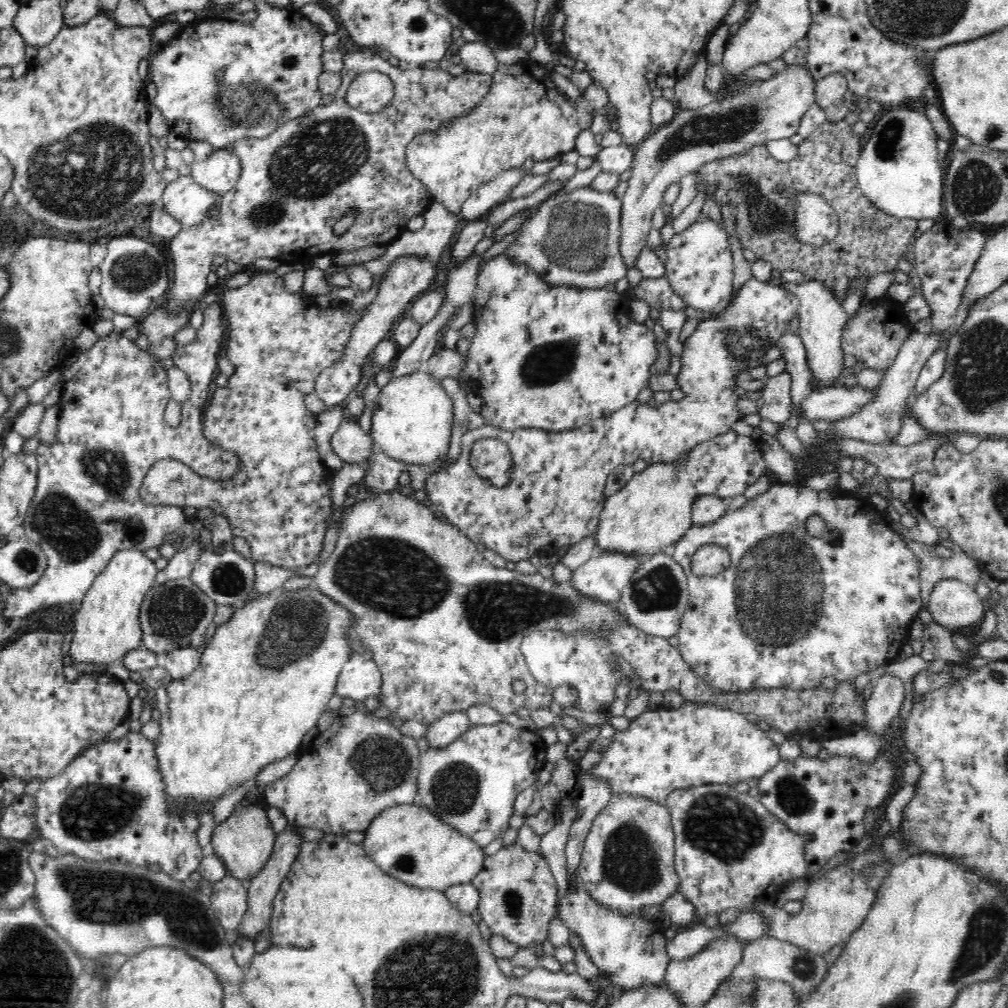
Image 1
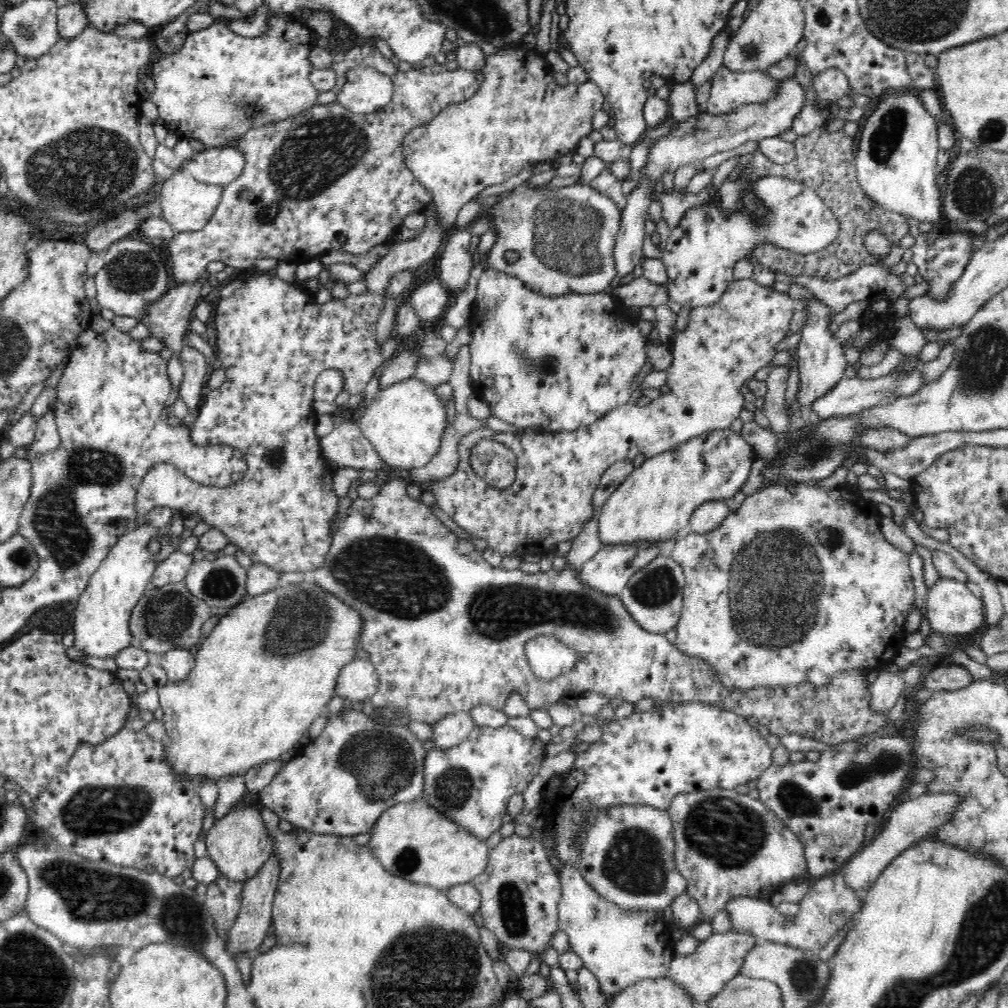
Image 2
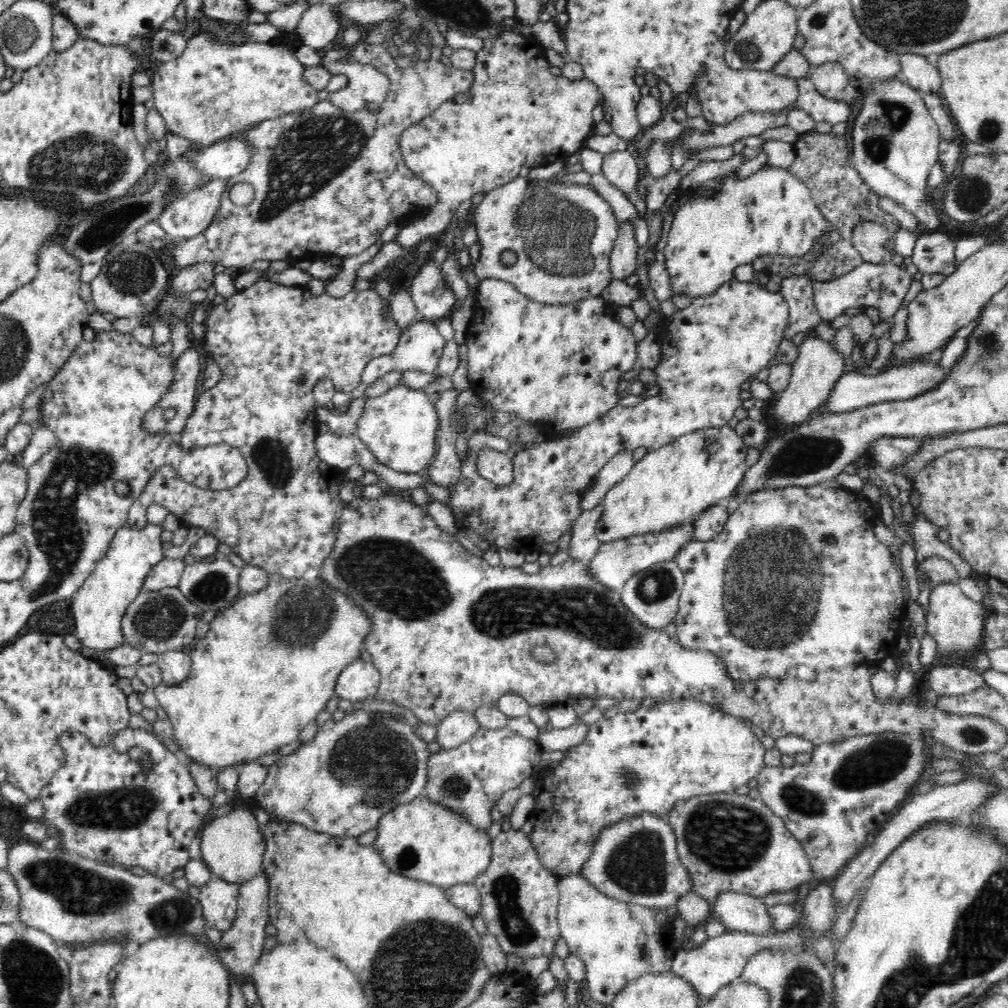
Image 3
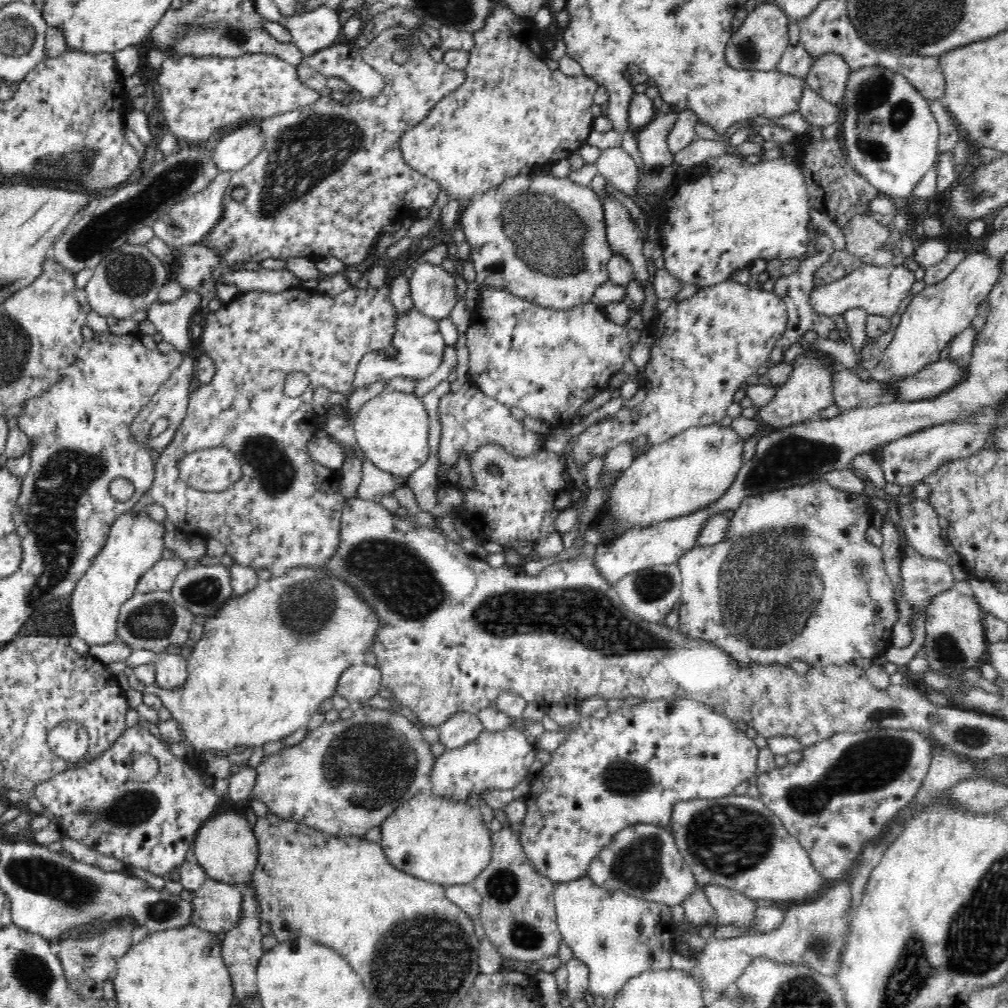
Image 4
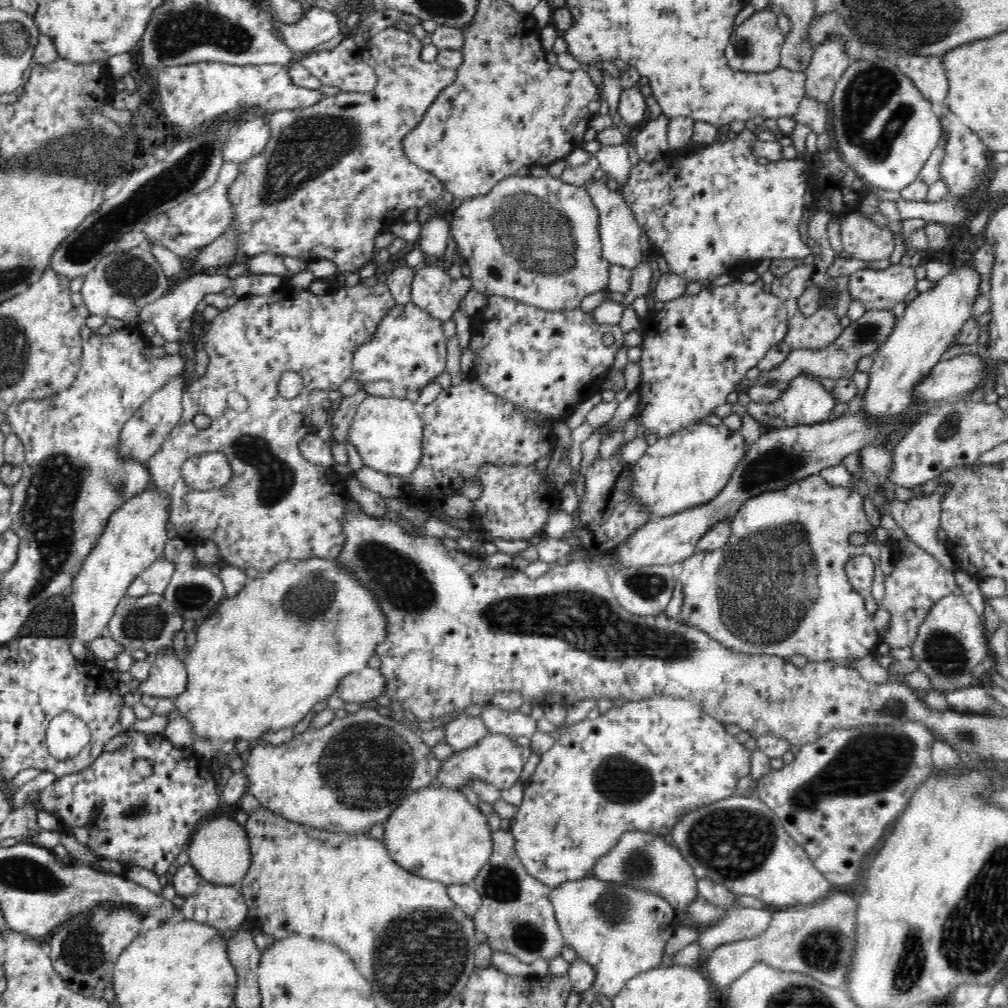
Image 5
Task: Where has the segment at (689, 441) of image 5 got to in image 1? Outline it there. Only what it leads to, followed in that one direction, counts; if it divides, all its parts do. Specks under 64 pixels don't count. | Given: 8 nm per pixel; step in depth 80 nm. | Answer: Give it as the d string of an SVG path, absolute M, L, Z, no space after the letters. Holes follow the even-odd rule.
M733 430L720 436L696 444L690 453L676 462L655 462L642 472L635 473L621 490L607 498L597 522L595 539L599 552L626 552L641 558L655 555L658 550L678 542L692 528L691 511L698 496L716 495L726 501L744 495L747 488L762 476L770 474L760 444L750 436L744 436Z

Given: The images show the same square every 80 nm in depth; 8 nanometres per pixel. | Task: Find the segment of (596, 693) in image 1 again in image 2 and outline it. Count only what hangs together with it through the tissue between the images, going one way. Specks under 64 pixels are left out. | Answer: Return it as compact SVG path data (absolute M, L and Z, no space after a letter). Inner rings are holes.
M545 636L530 640L526 644L525 653L533 672L540 678L552 678L558 673L571 669L577 659L562 642Z

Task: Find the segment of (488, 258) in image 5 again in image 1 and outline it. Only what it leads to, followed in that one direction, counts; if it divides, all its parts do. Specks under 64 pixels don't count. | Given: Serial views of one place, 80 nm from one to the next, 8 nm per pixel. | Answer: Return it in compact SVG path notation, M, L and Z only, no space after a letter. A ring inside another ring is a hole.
M576 188L566 192L556 190L545 200L534 204L534 212L514 228L518 238L514 244L507 246L503 256L510 263L522 263L526 270L538 275L547 286L578 287L580 289L600 290L610 282L618 282L626 276L628 267L619 252L621 234L621 200L612 191L598 192L591 188Z

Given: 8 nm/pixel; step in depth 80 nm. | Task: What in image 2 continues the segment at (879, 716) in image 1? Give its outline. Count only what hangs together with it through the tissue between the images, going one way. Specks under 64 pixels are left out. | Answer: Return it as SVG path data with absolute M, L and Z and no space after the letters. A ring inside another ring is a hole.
M877 670L871 681L872 708L888 711L894 708L903 693L904 680L896 672Z

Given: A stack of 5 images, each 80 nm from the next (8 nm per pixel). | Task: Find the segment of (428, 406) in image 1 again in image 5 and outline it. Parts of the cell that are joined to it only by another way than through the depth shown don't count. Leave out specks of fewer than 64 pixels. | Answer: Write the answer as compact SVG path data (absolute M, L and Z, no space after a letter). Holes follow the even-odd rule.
M370 395L358 404L347 429L347 440L356 448L364 466L383 474L410 477L422 461L422 417L415 402L406 397Z

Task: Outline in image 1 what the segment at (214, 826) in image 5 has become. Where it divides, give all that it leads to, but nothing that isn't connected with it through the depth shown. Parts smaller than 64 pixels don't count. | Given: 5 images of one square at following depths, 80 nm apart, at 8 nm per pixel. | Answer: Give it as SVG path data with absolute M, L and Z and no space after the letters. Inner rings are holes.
M248 805L243 807L237 815L230 815L216 825L212 832L209 850L222 859L227 874L246 882L255 878L258 872L264 868L266 861L272 856L276 837L266 815L266 809L260 805Z

